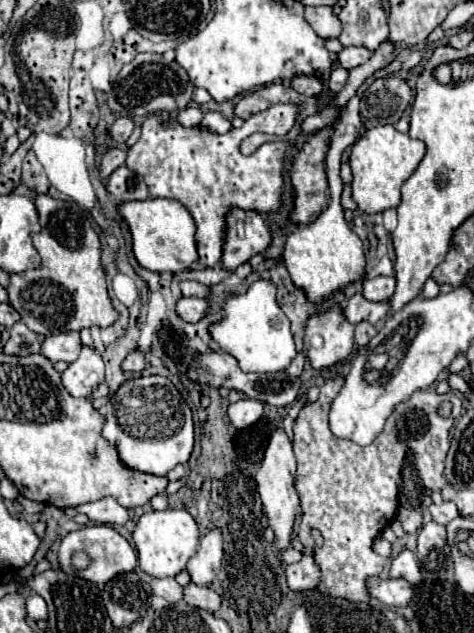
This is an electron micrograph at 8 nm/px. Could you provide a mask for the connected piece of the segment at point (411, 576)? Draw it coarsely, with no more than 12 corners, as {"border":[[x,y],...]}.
{"border":[[409,550],[393,560],[391,578],[421,582],[417,558]]}

